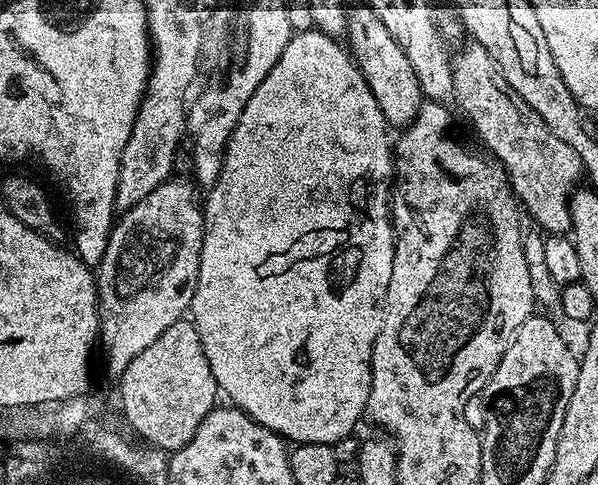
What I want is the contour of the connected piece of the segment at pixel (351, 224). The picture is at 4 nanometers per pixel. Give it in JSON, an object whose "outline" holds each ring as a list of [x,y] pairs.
{"outline":[[[318,30],[309,32],[296,32],[292,35],[289,46],[277,58],[277,66],[265,74],[265,82],[253,90],[253,98],[245,102],[245,110],[241,110],[241,118],[237,118],[237,126],[233,134],[227,139],[227,148],[223,152],[223,165],[221,174],[217,182],[206,193],[207,204],[202,205],[203,209],[203,245],[201,246],[201,266],[197,274],[197,290],[191,299],[189,309],[190,319],[195,325],[197,334],[201,338],[201,346],[205,350],[205,358],[209,358],[209,370],[213,370],[215,385],[219,387],[220,393],[228,396],[230,403],[242,410],[246,416],[252,416],[261,426],[273,430],[278,436],[283,437],[284,441],[294,442],[295,444],[330,444],[333,445],[339,439],[352,435],[356,431],[355,427],[359,424],[359,419],[365,416],[367,412],[367,403],[371,393],[371,355],[373,346],[377,342],[377,334],[381,334],[383,325],[383,311],[387,305],[387,291],[389,290],[389,274],[393,274],[393,254],[395,253],[395,237],[393,235],[393,221],[389,215],[389,193],[393,187],[393,140],[387,137],[389,125],[381,106],[377,106],[377,98],[373,98],[373,90],[365,82],[361,70],[356,66],[355,61],[351,59],[350,51],[336,37],[327,36]]]}

